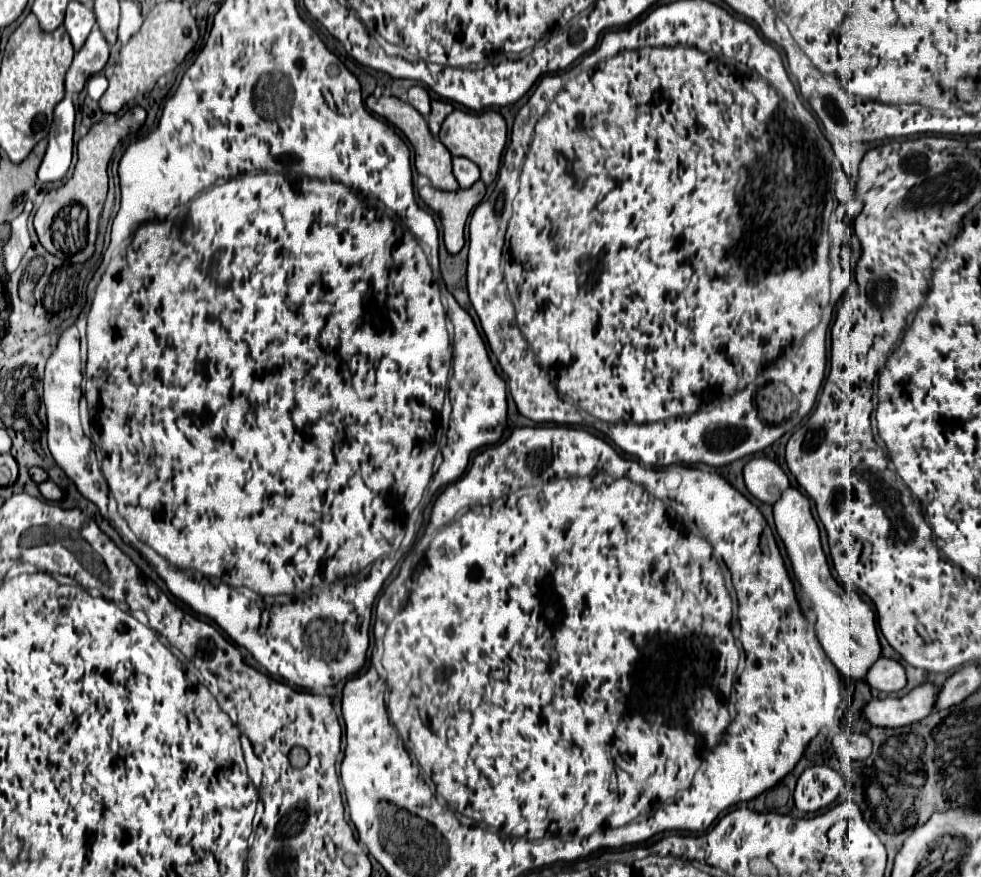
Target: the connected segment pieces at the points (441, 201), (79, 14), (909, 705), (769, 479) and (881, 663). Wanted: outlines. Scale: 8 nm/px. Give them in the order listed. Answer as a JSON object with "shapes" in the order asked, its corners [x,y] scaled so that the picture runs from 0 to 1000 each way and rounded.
{"shapes":[[[[487,205],[481,214],[453,219],[440,212],[432,212],[426,217],[428,226],[449,246],[453,260],[453,278],[459,290],[467,290],[473,281],[473,258],[481,242],[481,237],[493,226],[495,212]]],[[[71,2],[69,5],[69,11],[67,11],[67,23],[65,23],[65,30],[73,43],[73,50],[75,50],[75,57],[80,59],[84,55],[84,50],[88,48],[94,30],[96,30],[96,14],[82,5],[82,2]]],[[[950,780],[936,782],[917,796],[895,796],[881,805],[879,819],[887,828],[917,830],[919,826],[944,819],[954,800],[954,784]]],[[[769,522],[758,531],[758,550],[762,561],[779,575],[789,575],[805,554],[801,538],[783,522]]],[[[897,748],[883,769],[883,778],[897,789],[915,789],[924,780],[924,766],[917,755]]]]}

